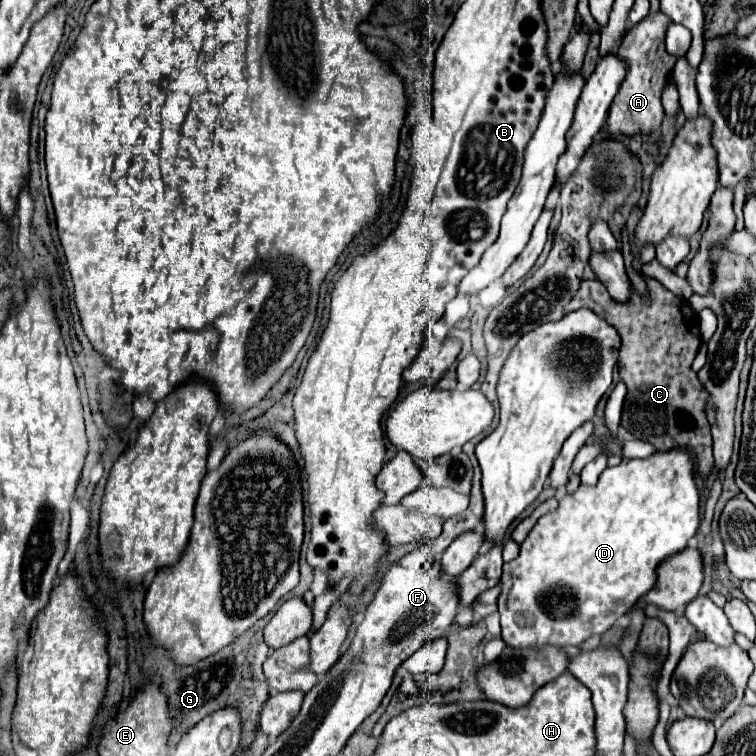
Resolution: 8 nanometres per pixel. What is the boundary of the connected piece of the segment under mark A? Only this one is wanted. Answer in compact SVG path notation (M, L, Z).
M663 12L649 14L623 36L617 54L629 62L629 72L609 108L609 134L649 134L661 126L665 116L661 106L661 90L667 84L669 74L677 62L677 58L665 50L665 32L669 24L671 20Z

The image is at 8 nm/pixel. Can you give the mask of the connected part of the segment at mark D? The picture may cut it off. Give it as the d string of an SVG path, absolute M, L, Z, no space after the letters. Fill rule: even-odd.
M673 448L673 450L667 450L667 452L655 452L647 458L633 458L633 460L627 460L625 464L621 462L619 466L611 466L611 468L607 466L603 470L603 474L599 476L595 486L579 484L579 488L573 494L565 494L559 500L557 510L541 516L537 520L535 528L525 538L525 542L521 544L521 554L515 560L503 564L503 578L501 578L503 588L501 588L501 596L499 596L499 614L501 614L503 640L513 648L539 648L539 646L545 646L545 644L551 644L551 646L563 646L563 644L581 646L587 638L601 636L621 616L625 616L641 596L645 596L655 586L657 566L663 560L667 560L673 552L685 550L687 542L697 534L697 528L699 528L699 490L697 490L697 482L695 482L693 458L687 450Z

